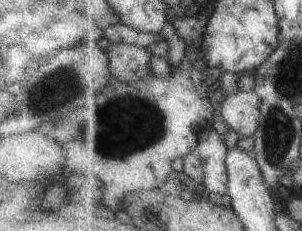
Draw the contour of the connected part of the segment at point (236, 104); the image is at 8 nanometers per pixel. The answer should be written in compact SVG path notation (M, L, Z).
M241 91L222 103L221 115L230 126L232 136L256 135L260 126L263 99L254 91Z

